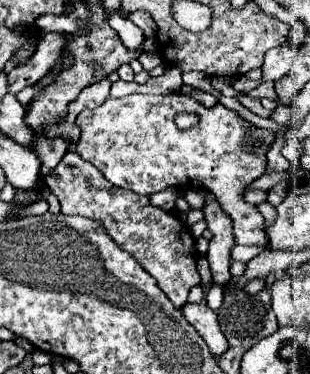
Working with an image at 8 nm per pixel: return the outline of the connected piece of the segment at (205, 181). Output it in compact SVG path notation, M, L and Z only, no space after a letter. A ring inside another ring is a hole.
M170 93L170 95L128 95L122 99L108 97L104 105L100 105L94 111L82 111L78 115L78 127L82 129L82 137L78 141L78 153L86 161L90 161L94 167L98 167L110 183L116 187L132 189L138 195L152 195L156 191L164 191L168 187L180 187L180 189L206 189L214 193L218 203L222 205L224 213L234 223L234 237L238 245L266 245L266 233L264 233L264 219L258 213L254 205L248 205L242 199L244 187L264 175L266 171L266 153L244 153L244 137L246 133L256 133L254 137L262 139L262 149L270 149L274 141L274 133L268 129L254 129L244 121L236 111L224 107L222 103L216 103L214 107L204 107L200 101L182 95L182 93ZM178 113L194 113L198 115L198 125L190 129L178 129L174 117Z

